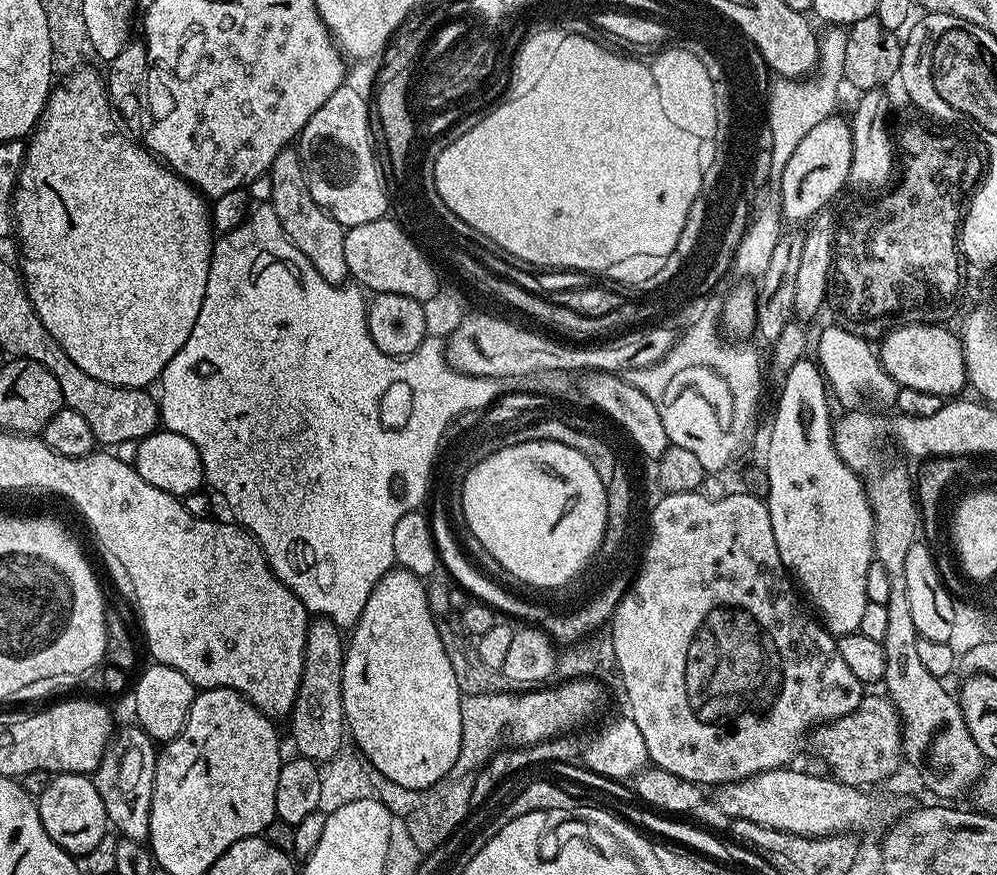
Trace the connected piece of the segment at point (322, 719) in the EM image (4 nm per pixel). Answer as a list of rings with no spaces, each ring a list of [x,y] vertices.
[[[316,618],[309,623],[302,682],[298,686],[296,707],[290,713],[292,740],[300,751],[297,753],[303,759],[327,762],[333,760],[345,747],[346,721],[342,706],[342,666],[345,647],[345,637],[332,620]]]

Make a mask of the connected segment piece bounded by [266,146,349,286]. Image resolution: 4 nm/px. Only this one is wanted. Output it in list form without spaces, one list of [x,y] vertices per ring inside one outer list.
[[[292,146],[281,150],[266,173],[266,180],[272,183],[270,206],[274,214],[278,214],[278,222],[288,241],[306,254],[310,266],[314,266],[314,270],[318,270],[326,282],[343,285],[349,279],[344,241],[346,230],[329,212],[322,210],[314,198],[310,198],[310,186],[306,186],[306,174],[300,165],[299,151]]]

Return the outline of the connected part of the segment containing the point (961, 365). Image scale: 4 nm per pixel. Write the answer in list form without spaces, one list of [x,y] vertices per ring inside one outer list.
[[[901,324],[879,341],[878,355],[880,364],[888,371],[888,377],[900,388],[926,390],[926,394],[952,398],[963,393],[968,384],[964,347],[960,344],[959,335],[951,332],[948,326]]]

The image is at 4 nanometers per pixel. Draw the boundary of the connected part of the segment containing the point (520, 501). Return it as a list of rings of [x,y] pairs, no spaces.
[[[522,442],[518,446],[506,446],[506,450],[498,450],[489,457],[484,458],[464,476],[463,488],[461,490],[461,506],[464,511],[463,523],[471,532],[471,536],[478,538],[486,550],[494,556],[508,570],[514,574],[514,578],[520,580],[521,585],[533,584],[536,588],[560,588],[568,584],[579,572],[583,573],[588,567],[592,556],[600,551],[602,536],[608,525],[606,518],[606,494],[607,487],[598,478],[598,470],[578,450],[570,446],[562,446],[562,442]]]

